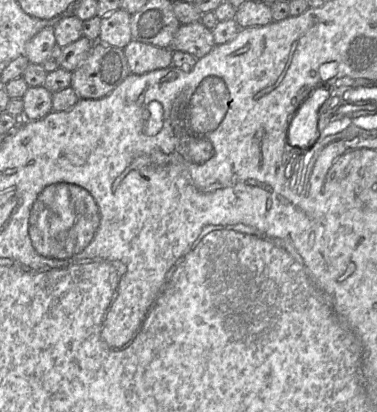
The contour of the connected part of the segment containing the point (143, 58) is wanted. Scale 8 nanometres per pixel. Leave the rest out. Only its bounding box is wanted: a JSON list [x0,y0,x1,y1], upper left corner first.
[123,40,173,74]

